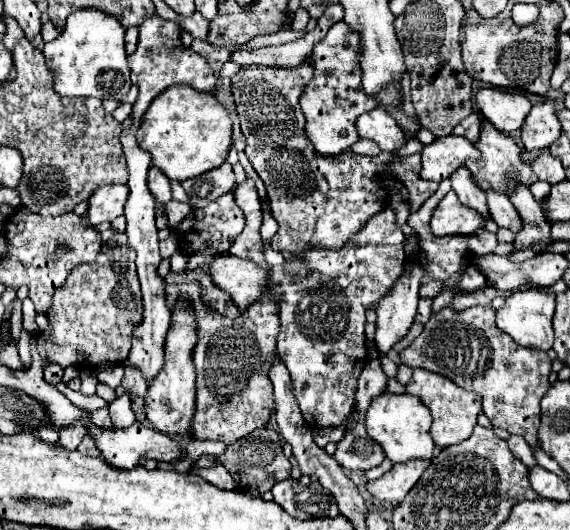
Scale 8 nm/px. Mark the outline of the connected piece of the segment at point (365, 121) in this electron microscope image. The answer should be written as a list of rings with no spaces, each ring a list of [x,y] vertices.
[[[372,110],[366,112],[356,120],[356,128],[360,138],[370,138],[378,142],[380,150],[386,152],[396,152],[402,146],[406,146],[406,134],[404,130],[396,124],[392,116],[388,116],[386,110]]]

